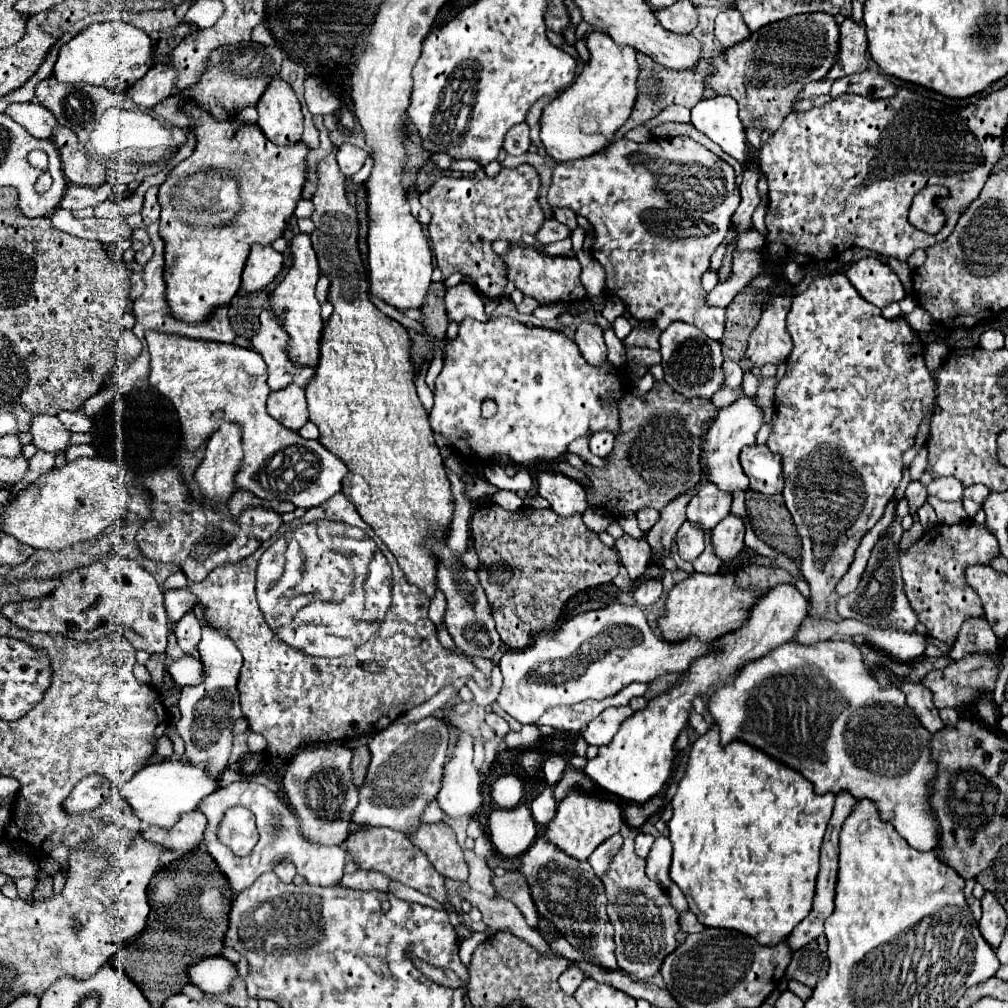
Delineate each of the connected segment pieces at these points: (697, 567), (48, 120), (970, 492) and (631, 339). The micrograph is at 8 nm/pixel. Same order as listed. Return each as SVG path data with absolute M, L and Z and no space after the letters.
M707 530L704 533L705 549L704 552L696 560L692 562L692 566L695 572L714 574L720 570L721 562L712 550L712 544L710 538L712 536L712 530Z
M34 102L12 104L6 108L6 114L14 122L24 126L34 138L50 138L54 126L56 126L56 118L52 116L52 112Z
M976 484L976 486L968 486L966 490L964 490L964 498L972 498L974 502L978 502L978 504L982 504L984 500L986 500L986 496L990 494L990 490L986 488L986 486L982 486L982 484Z
M646 322L630 332L630 336L624 340L624 346L646 346L658 350L660 348L658 338L660 338L660 330L652 322Z

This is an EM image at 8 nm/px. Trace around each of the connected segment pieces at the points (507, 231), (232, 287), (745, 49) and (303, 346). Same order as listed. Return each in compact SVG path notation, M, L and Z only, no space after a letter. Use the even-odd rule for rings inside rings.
M520 164L512 170L502 168L498 176L486 178L484 182L466 176L444 176L420 196L420 204L432 214L428 238L444 278L460 272L476 286L482 296L496 300L502 296L508 280L504 276L504 264L500 262L500 256L492 250L492 242L496 238L508 238L508 242L512 242L520 240L522 234L536 234L544 222L544 212L538 202L540 178L532 166Z
M184 102L184 112L190 118L196 118L198 124L192 128L192 132L196 134L196 150L190 158L186 158L184 162L180 162L178 166L174 166L168 172L166 182L160 186L160 206L162 206L162 216L160 216L160 236L166 242L166 286L168 286L168 304L172 310L172 316L190 324L200 324L204 322L214 308L218 308L220 304L228 304L232 300L232 296L236 294L238 286L240 286L240 274L246 262L246 256L250 252L252 244L270 244L272 240L280 238L284 228L288 226L290 216L294 214L296 202L300 200L300 192L304 186L304 174L306 174L306 154L308 148L298 142L292 146L276 146L272 142L268 142L268 138L264 138L262 130L256 124L248 124L248 126L232 126L230 120L214 120L208 112L204 112L202 108L198 108L192 102ZM204 170L224 170L228 172L240 188L240 198L242 198L242 208L236 214L236 218L222 226L222 228L214 228L214 230L200 230L194 228L190 224L186 224L184 220L180 220L174 212L174 204L172 204L172 186L176 186L182 178L196 174L196 172L204 172Z
M798 14L774 24L760 28L748 40L736 44L714 58L716 74L706 80L706 86L716 94L732 96L740 106L740 120L744 126L752 118L764 118L768 132L780 128L782 120L792 112L796 94L814 80L826 76L836 62L838 54L838 24L834 16L820 14Z
M296 234L290 242L290 248L292 248L292 268L282 278L282 282L272 290L270 310L282 322L280 326L284 328L284 332L288 332L288 336L290 336L288 344L286 344L286 352L288 352L288 358L292 360L292 364L316 368L318 358L320 358L320 338L322 338L322 330L324 330L324 320L320 316L320 302L314 296L320 268L318 268L314 248L310 244L310 236Z

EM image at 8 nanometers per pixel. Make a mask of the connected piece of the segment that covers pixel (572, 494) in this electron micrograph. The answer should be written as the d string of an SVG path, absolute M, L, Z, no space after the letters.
M538 472L536 488L558 516L582 514L588 508L586 490L572 478L558 472Z

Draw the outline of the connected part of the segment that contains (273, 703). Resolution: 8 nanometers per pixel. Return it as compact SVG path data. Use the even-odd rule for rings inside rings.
M338 492L338 494L336 494L336 496L332 496L332 498L328 498L328 500L326 500L326 502L324 502L324 504L320 504L320 506L316 506L316 508L312 508L312 510L306 510L306 514L304 514L304 522L312 522L312 523L310 523L310 524L309 524L309 523L307 523L307 524L303 524L303 525L301 525L301 526L299 526L299 527L297 527L297 528L295 528L295 529L293 529L293 530L290 530L290 531L288 531L288 532L286 532L286 533L285 533L285 534L284 534L284 535L283 535L283 536L281 536L281 537L279 537L279 538L278 538L278 539L277 539L277 540L276 540L276 541L275 541L275 542L274 542L274 543L273 543L273 544L272 544L272 545L271 545L271 546L270 546L270 547L269 547L269 548L268 548L268 549L267 549L267 550L266 550L266 551L265 551L265 552L264 552L264 553L263 553L263 554L262 554L262 556L261 556L261 558L260 558L260 560L259 560L259 564L258 564L258 566L257 566L257 570L256 570L256 566L254 566L254 560L252 560L252 562L250 562L250 560L248 560L248 558L244 558L244 560L240 560L240 562L236 562L236 564L222 564L222 566L220 566L220 568L214 568L214 570L212 570L212 572L210 572L210 574L208 574L208 576L206 576L206 580L202 580L202 582L198 582L198 584L190 584L190 586L188 586L188 588L190 588L190 590L192 590L192 592L194 592L194 596L196 596L196 598L198 598L198 606L202 606L202 610L204 610L204 614L206 614L206 618L208 618L208 620L210 620L210 624L212 624L212 626L214 626L214 628L216 628L216 630L220 630L220 632L224 632L224 634L228 634L228 636L230 636L230 638L232 638L232 640L234 640L234 644L236 644L236 648L238 648L238 650L240 650L240 652L242 652L242 658L244 658L244 664L242 664L242 668L240 668L240 676L238 676L238 692L240 692L240 706L242 706L242 714L244 714L244 718L246 718L246 720L248 720L248 724L250 724L250 730L252 730L252 732L256 732L256 734L262 734L262 736L264 736L264 738L266 738L266 752L268 752L268 754L270 754L270 760L272 760L272 762L276 762L276 764L288 764L288 762L290 762L290 760L292 760L292 758L294 758L294 756L296 756L296 754L298 754L298 752L300 752L300 750L302 750L302 748L306 748L306 746L310 746L310 744L318 744L318 742L324 742L324 744L326 744L326 742L342 742L342 740L356 740L356 738L358 738L358 734L376 734L376 732L380 732L380 730L384 730L384 728L386 728L386 726L388 726L388 724L392 724L392 722L394 722L394 720L396 720L396 718L398 718L398 716L400 716L400 714L404 714L404 712L408 712L408 710L410 710L410 708L414 708L414 706L418 706L418 704L422 704L422 702L426 702L426 700L430 700L430 698L432 698L432 696L434 696L434 694L438 694L438 690L440 690L440 688L444 688L444 686L446 686L446 684L452 684L452 682L454 682L454 680L458 680L458 678L466 678L466 676L474 676L474 680L476 680L476 682L478 682L478 684L480 684L480 686L482 686L482 688L488 688L488 686L490 686L490 680L486 680L486 678L484 678L484 674L482 674L482 672L480 672L480 670L476 670L476 668L474 668L474 666L472 666L472 664L470 664L470 662L468 662L468 660L466 660L466 658L462 658L462 656L454 656L454 654L450 654L450 652L448 652L448 650L446 650L446 648L444 648L444 646L442 646L442 644L440 644L440 642L438 642L438 638L436 638L436 628L434 628L434 624L432 624L432 622L430 622L430 620L428 620L428 596L424 596L424 592L420 592L420 590L418 590L418 588L416 588L416 586L412 586L412 584L408 584L408 580L406 580L406 578L404 578L404 574L392 574L392 585L384 585L384 580L383 580L383 579L381 579L381 585L380 585L380 579L378 579L378 577L376 577L376 543L375 543L375 542L374 542L374 540L372 540L372 538L370 538L370 536L366 536L366 532L368 532L368 534L372 534L372 528L370 528L370 526L368 526L368 524L366 524L366 522L364 522L364 520L362 520L362 518L360 518L360 514L358 514L358 512L356 512L356 508L354 508L354 506L352 506L352 502L350 502L350 500L348 500L348 498L346 498L346 496L344 496L344 494L342 494L342 492ZM307 559L308 559L308 560L309 560L309 562L310 562L310 561L311 561L311 562L312 562L312 563L314 563L314 564L316 564L316 565L317 565L317 564L320 564L320 565L322 565L322 564L323 564L323 565L324 565L324 566L326 566L326 572L330 572L330 570L332 570L332 577L335 577L335 576L336 576L336 574L337 574L337 573L338 573L338 574L337 574L337 575L338 575L338 576L339 576L339 577L340 577L340 596L344 596L344 598L346 598L346 600L340 600L340 602L330 602L330 601L321 601L321 600L316 600L316 601L313 601L313 602L311 602L311 603L309 603L309 604L308 604L308 605L306 605L306 606L305 606L305 607L303 607L303 608L302 608L302 609L300 609L300 610L299 610L299 611L298 611L298 610L296 610L296 612L286 612L286 614L282 614L282 612L276 612L276 614L272 614L272 616L268 616L268 622L270 622L270 626L272 626L272 628L274 628L274 630L276 630L276 632L278 632L278 634L280 634L280 636L276 636L276 634L274 634L274 632L272 632L272 628L270 628L270 626L268 626L268 624L266 624L266 620L264 620L264 616L262 616L262 614L264 614L264 606L260 606L260 608L258 608L258 602L256 602L256 595L257 595L257 601L258 601L258 594L256 594L256 590L254 590L254 582L256 582L256 572L258 572L258 574L260 574L260 576L262 576L262 574L264 574L264 578L262 578L262 580L272 580L272 578L274 578L274 576L276 576L276 572L278 572L278 570L274 570L274 568L280 568L280 576L282 576L282 572L286 572L286 568L298 568L298 566L300 566L300 568L302 568L302 566L304 566L304 574L302 574L302 576L298 576L298 574L294 574L294 572L292 572L292 584L297 584L297 580L307 580L307 577L313 577L313 574L314 574L314 571L315 571L315 568L312 568L312 566L314 566L314 565L308 565L308 566L307 566L307 564L308 564L308 562L307 562ZM378 606L388 606L388 608L386 608L386 614L384 614L384 618L382 618L382 620L378 620L378 618L380 618L380 616L378 616ZM368 662L376 662L376 664L378 664L378 666L382 666L382 672L368 672L368 670L366 670L366 664L368 664Z

